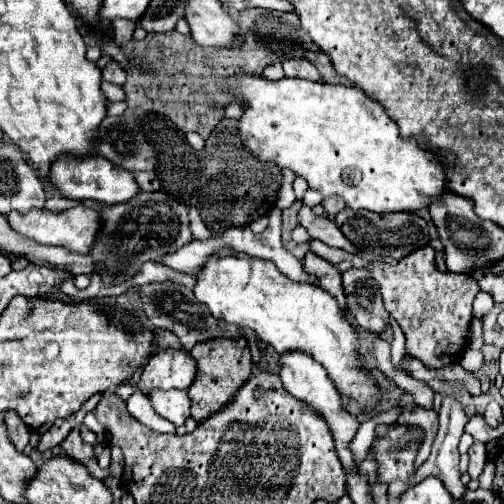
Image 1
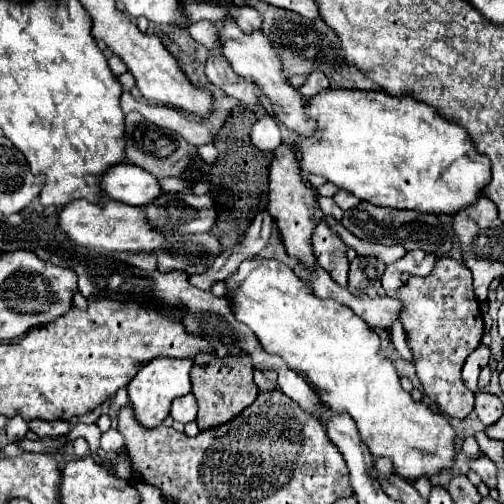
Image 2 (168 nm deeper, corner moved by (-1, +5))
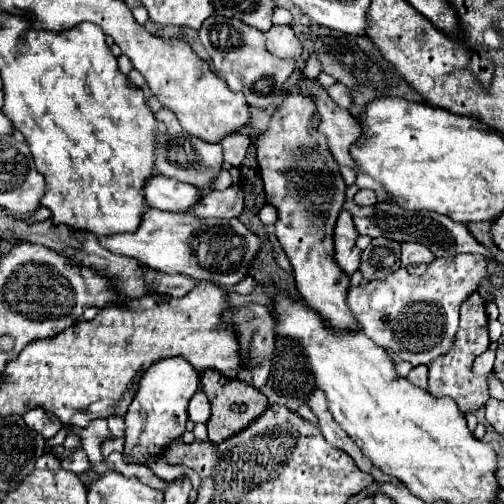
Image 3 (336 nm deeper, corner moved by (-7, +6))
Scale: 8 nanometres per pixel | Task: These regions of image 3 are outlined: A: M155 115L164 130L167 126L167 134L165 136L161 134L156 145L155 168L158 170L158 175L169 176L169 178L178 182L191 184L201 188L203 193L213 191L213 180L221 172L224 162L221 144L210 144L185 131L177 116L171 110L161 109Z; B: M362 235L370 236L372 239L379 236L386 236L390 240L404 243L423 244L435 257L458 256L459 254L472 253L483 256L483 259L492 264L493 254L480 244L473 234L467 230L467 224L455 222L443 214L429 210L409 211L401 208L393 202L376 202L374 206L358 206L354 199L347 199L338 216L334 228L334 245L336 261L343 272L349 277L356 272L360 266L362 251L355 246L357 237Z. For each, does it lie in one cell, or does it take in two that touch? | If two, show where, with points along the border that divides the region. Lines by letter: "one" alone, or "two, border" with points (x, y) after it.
A: one
B: two, border (344, 210), (351, 215), (354, 227), (359, 235)

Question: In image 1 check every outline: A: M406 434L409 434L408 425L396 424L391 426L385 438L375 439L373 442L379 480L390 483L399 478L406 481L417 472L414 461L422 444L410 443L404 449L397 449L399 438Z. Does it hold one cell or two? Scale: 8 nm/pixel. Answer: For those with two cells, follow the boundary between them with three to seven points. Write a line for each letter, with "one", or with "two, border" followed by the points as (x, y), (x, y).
A: one

